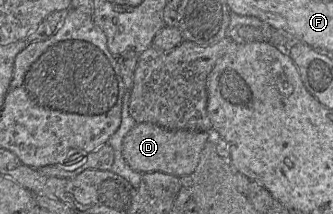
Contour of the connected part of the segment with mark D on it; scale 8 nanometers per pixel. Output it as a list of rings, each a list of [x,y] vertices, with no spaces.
[[[139,123],[125,136],[122,155],[129,167],[141,174],[162,172],[190,176],[196,169],[205,143],[212,138],[211,131],[167,130],[152,123]]]

